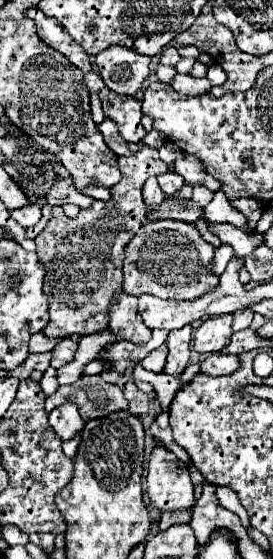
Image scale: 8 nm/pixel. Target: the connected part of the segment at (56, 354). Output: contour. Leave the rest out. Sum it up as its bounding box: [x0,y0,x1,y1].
[52,339,78,369]

